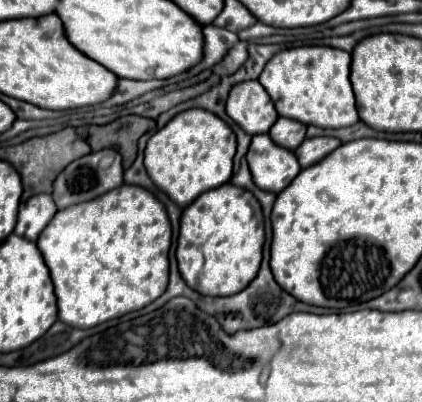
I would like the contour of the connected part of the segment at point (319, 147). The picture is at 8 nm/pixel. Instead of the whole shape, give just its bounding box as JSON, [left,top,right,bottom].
[294,137,340,167]

